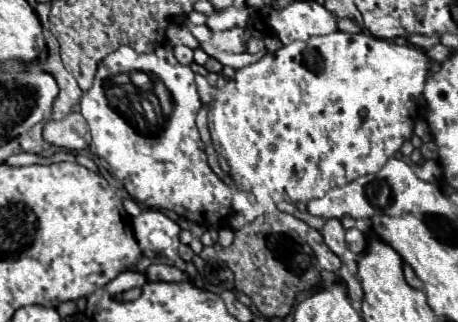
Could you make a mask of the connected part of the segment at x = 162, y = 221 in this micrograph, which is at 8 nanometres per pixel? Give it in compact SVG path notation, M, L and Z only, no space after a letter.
M142 209L140 215L134 219L134 237L138 239L138 243L140 243L142 247L146 247L148 235L150 235L152 231L164 231L164 233L172 239L174 247L180 245L180 241L178 241L180 227L178 227L174 221L170 221L166 215L158 213L158 211L154 211L154 209Z

